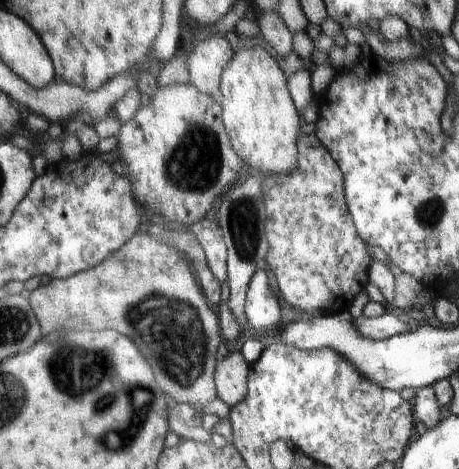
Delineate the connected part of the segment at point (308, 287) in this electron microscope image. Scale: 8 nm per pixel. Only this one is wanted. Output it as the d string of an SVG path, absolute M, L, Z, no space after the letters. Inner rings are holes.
M300 135L297 140L297 164L291 172L270 174L265 179L265 230L270 243L266 261L276 275L278 289L288 305L298 309L298 317L332 316L348 312L352 301L369 283L371 262L365 241L358 235L349 214L343 190L343 173L330 152L314 135Z

